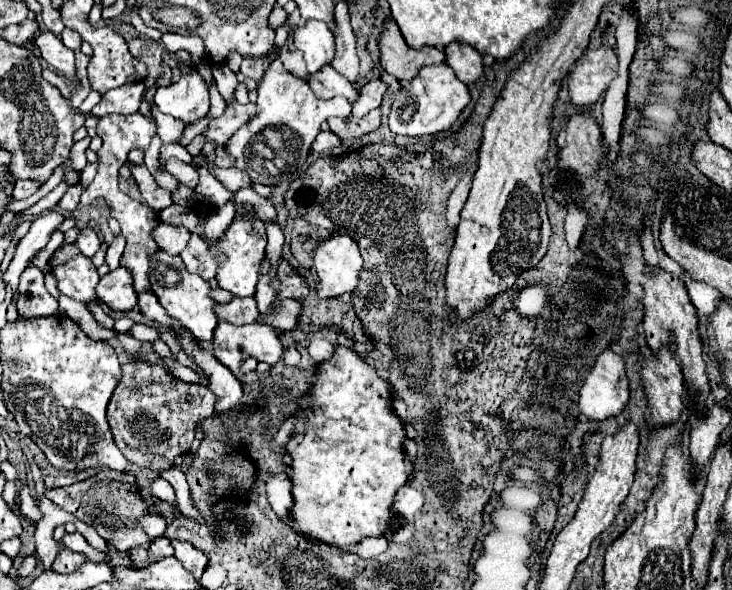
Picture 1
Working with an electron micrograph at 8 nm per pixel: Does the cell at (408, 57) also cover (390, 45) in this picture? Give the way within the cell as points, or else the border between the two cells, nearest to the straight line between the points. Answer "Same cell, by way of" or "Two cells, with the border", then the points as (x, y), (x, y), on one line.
Same cell, by way of (399, 51)

